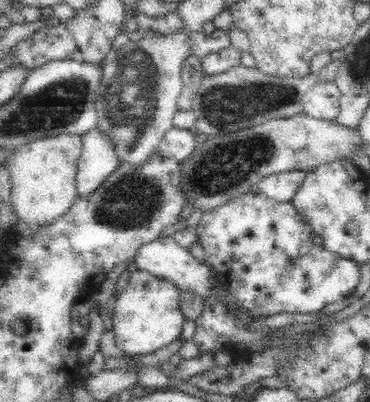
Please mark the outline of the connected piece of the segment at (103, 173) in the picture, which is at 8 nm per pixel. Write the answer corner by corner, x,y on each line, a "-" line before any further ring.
94,128
82,134
82,154
76,170
76,198
89,198
119,166
113,142

